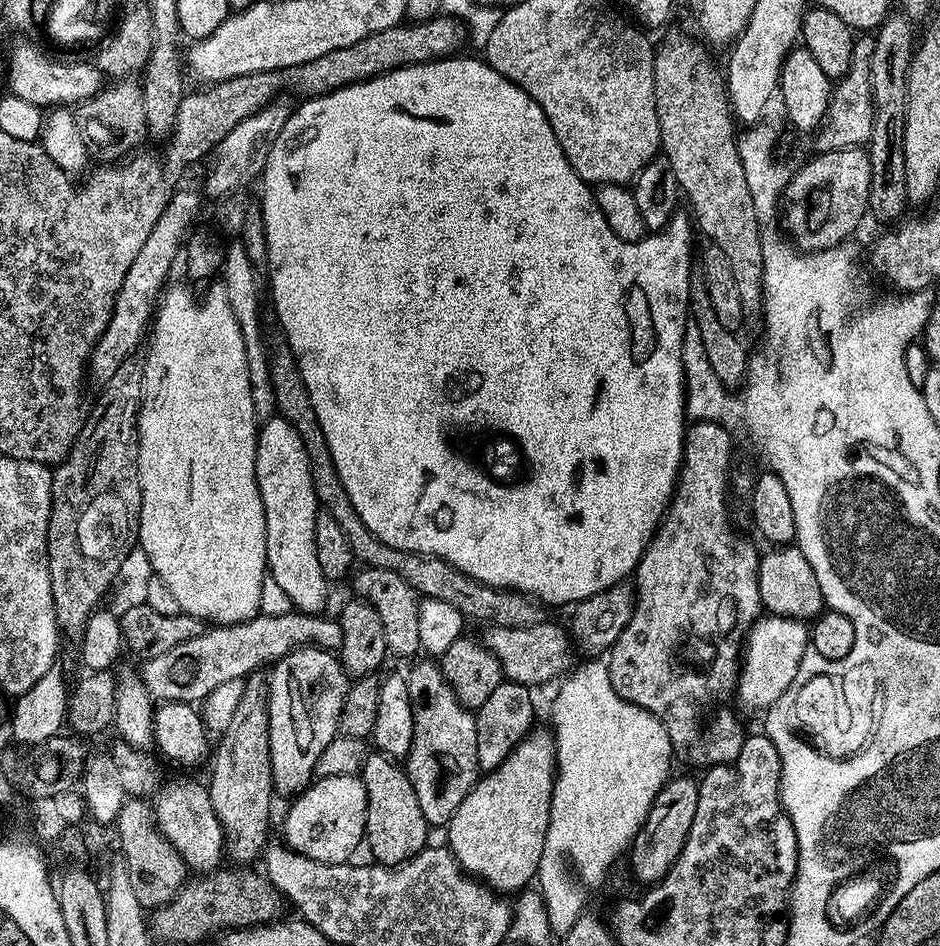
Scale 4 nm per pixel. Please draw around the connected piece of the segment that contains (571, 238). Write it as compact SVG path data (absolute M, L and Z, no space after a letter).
M433 58L433 59L431 59L431 60L429 60L429 61L427 61L427 62L425 62L425 63L422 63L422 64L408 64L408 65L406 65L406 67L404 67L404 68L396 68L396 69L395 69L395 70L394 70L394 71L392 71L392 72L383 72L383 73L382 73L382 74L381 74L381 76L376 76L376 77L374 77L374 79L372 79L372 80L363 80L363 81L362 81L362 82L358 82L358 83L357 83L357 84L346 84L346 85L344 85L344 87L343 87L343 88L336 88L336 89L334 89L334 91L332 91L332 92L328 92L328 93L326 93L326 95L325 95L325 96L314 96L314 97L311 97L311 98L308 98L308 99L305 99L305 100L304 100L304 101L303 101L303 103L301 103L301 104L304 104L304 105L302 105L302 106L301 106L301 108L299 108L299 107L297 107L297 108L296 108L296 109L295 109L295 111L293 111L293 113L292 113L292 115L291 115L291 116L289 116L289 118L288 118L288 121L287 121L287 122L286 122L286 126L282 126L282 134L278 134L278 138L277 138L277 139L276 139L276 141L275 141L275 142L274 142L274 146L273 146L273 147L272 147L272 149L271 149L271 150L270 150L270 154L269 154L269 155L268 155L268 161L267 161L267 162L266 162L266 166L265 166L265 167L264 167L264 170L263 170L263 173L262 173L262 181L263 181L263 180L264 180L264 208L263 208L263 207L262 207L262 215L263 215L263 217L264 217L264 237L265 237L265 238L266 238L266 246L267 246L267 247L268 247L268 258L267 258L267 261L266 261L266 269L267 269L267 268L268 268L268 284L269 284L269 286L270 286L270 287L272 287L272 304L273 304L273 306L274 306L274 307L276 307L276 316L277 316L277 318L278 318L278 319L280 319L280 328L281 328L281 330L280 330L280 329L279 329L279 331L280 331L280 332L281 332L281 333L282 333L282 336L283 336L283 339L284 339L284 340L285 340L285 341L286 341L286 343L287 343L287 346L288 346L288 349L290 349L290 350L291 350L291 352L292 352L292 356L293 356L293 357L294 357L294 358L295 358L295 359L296 359L296 364L297 364L297 366L299 366L299 368L300 368L300 377L301 377L301 378L302 378L302 382L306 382L306 390L307 390L307 391L308 391L308 393L309 393L309 394L310 394L310 402L311 402L311 403L312 403L312 409L313 409L313 410L314 410L314 414L318 414L318 426L322 426L322 434L326 434L326 442L327 442L327 443L328 443L328 445L329 445L329 446L330 446L330 454L334 454L334 466L335 466L335 467L336 467L336 469L337 469L337 470L338 470L338 474L339 474L339 475L340 475L340 477L341 477L341 478L342 478L342 486L346 486L346 494L347 494L347 495L348 495L348 497L349 497L349 498L350 498L350 502L351 502L351 503L352 503L352 505L353 505L353 506L354 506L354 510L355 510L355 511L356 511L356 513L358 513L358 514L359 514L359 516L360 516L360 520L361 520L361 521L362 521L362 523L364 523L364 524L365 524L365 526L366 526L366 527L368 527L368 528L369 528L369 530L371 530L371 532L375 532L375 533L376 533L376 539L377 539L377 540L379 540L379 541L380 541L380 543L382 543L382 544L386 544L386 545L389 545L389 546L391 546L391 547L393 547L393 548L397 548L397 549L398 549L398 550L402 550L402 551L403 551L403 552L418 552L418 553L420 553L420 555L422 555L422 556L437 556L437 557L438 557L438 558L442 558L442 559L443 559L443 560L445 560L445 561L446 561L446 562L450 562L450 563L451 563L451 564L453 564L453 565L454 565L454 567L456 567L456 568L457 568L457 569L458 569L458 570L462 570L462 571L463 571L463 572L465 572L465 573L466 573L466 575L467 575L467 576L472 576L472 577L473 577L473 578L474 578L474 579L475 579L475 580L480 580L480 581L481 581L481 582L482 582L482 583L483 583L483 584L488 584L488 585L490 585L490 586L491 586L491 587L492 587L492 588L502 588L502 589L505 589L505 590L511 590L511 591L514 591L514 592L519 592L519 593L521 593L521 594L527 594L527 595L528 595L528 596L529 596L529 597L531 597L531 596L530 596L530 595L532 595L532 596L537 596L537 598L538 598L538 599L540 599L540 600L545 600L545 602L546 602L546 603L548 603L548 604L568 604L568 603L569 603L569 604L568 604L568 605L571 605L571 604L572 604L572 603L573 603L573 602L579 602L579 601L582 601L582 600L585 600L585 599L586 599L586 598L590 598L590 597L591 597L591 596L593 596L593 595L594 595L594 594L598 594L598 593L599 593L599 592L601 592L601 591L602 591L602 590L606 590L606 589L607 589L607 588L613 588L613 586L614 586L614 585L616 585L616 584L619 584L619 583L621 583L621 582L624 582L624 581L627 581L627 580L628 580L628 579L629 579L629 577L631 577L631 576L632 576L632 575L633 575L633 573L635 573L635 570L636 570L636 566L637 566L637 564L639 564L639 562L640 562L640 557L641 557L641 556L643 556L643 554L644 554L644 550L645 550L645 547L646 547L646 545L647 545L647 543L648 543L648 541L649 541L649 540L651 540L651 539L652 539L652 537L653 537L653 535L654 535L654 533L655 533L655 531L656 531L656 529L657 529L657 527L658 527L658 525L659 525L659 523L660 523L660 521L661 521L661 519L662 519L662 517L663 517L663 515L664 515L664 513L665 513L665 511L666 511L666 509L667 509L667 507L668 507L668 505L669 505L669 503L670 503L670 501L671 501L671 499L672 499L672 494L673 494L673 492L675 492L675 491L676 491L676 482L677 482L677 479L678 479L678 477L679 477L679 474L680 474L680 469L681 469L681 467L682 467L682 461L683 461L683 459L684 459L684 434L685 434L685 431L686 431L686 413L685 413L685 410L684 410L684 389L685 389L685 386L684 386L684 367L682 367L682 366L681 366L681 365L680 365L680 359L681 359L681 358L682 358L682 342L683 342L683 341L684 341L684 327L686 327L686 326L687 326L687 325L688 325L688 324L689 324L689 322L690 322L690 305L689 305L689 303L688 303L688 291L689 291L689 290L690 290L690 286L691 286L691 285L692 285L692 278L693 278L693 275L694 275L694 269L692 269L692 244L691 244L691 240L692 240L692 232L693 232L693 233L694 233L694 224L693 224L693 221L692 221L692 220L691 220L691 219L689 219L689 217L688 217L688 216L687 216L687 215L685 215L685 216L686 216L686 217L684 217L684 216L680 216L680 215L681 215L681 214L676 214L676 215L673 215L673 218L672 218L672 221L670 221L670 223L668 223L668 225L666 225L666 226L665 226L665 228L663 228L663 230L661 230L661 231L660 231L660 232L654 232L654 233L651 233L651 234L646 234L646 235L644 235L644 237L642 237L642 238L641 238L641 239L640 239L640 240L635 240L635 241L634 241L634 242L626 242L626 241L625 241L625 240L623 240L623 239L622 239L622 238L618 238L618 234L614 234L614 230L610 230L610 226L609 226L609 225L608 225L608 223L607 223L607 222L606 222L606 218L605 218L605 217L604 217L604 215L603 215L603 214L602 214L602 210L598 210L598 206L597 206L597 205L596 205L596 197L595 197L595 195L594 195L594 192L593 192L593 189L592 189L592 188L591 188L591 187L590 187L590 185L589 185L589 183L588 183L588 181L586 181L586 180L584 180L584 179L582 179L582 178L581 178L581 177L580 177L580 176L579 176L579 175L578 175L578 173L577 173L577 172L576 172L576 171L575 171L575 170L573 170L573 168L572 168L572 167L571 167L571 166L570 166L570 162L569 162L569 161L568 161L568 160L567 160L567 159L566 159L566 157L564 157L564 151L563 151L563 150L562 150L562 146L558 146L558 138L554 138L554 130L553 130L553 129L552 129L552 127L551 127L551 126L550 126L550 122L549 122L549 121L548 121L548 119L547 119L547 118L546 118L546 114L545 114L545 113L544 113L544 112L543 112L543 110L542 110L542 109L541 109L541 108L540 108L540 107L539 107L539 106L538 106L538 102L534 102L534 98L530 98L530 97L529 97L529 96L527 96L527 94L526 94L526 93L525 93L525 92L523 92L523 91L522 91L522 90L521 90L521 89L520 89L520 88L519 88L519 87L518 87L518 85L516 85L516 84L515 84L515 83L514 83L514 82L510 82L510 81L509 81L509 80L508 80L508 79L507 79L507 78L506 78L506 77L504 77L504 76L503 76L503 75L502 75L502 74L498 74L498 70L494 70L494 69L493 69L493 68L492 68L492 67L490 67L490 66L489 66L489 64L487 64L487 62L485 62L485 61L484 61L484 60L483 60L483 59L480 59L480 58L477 58L477 60L456 60L456 59L460 59L460 58Z

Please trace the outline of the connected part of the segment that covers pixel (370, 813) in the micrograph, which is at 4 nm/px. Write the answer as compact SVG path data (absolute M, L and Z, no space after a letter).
M368 754L364 757L364 764L358 773L366 788L366 822L364 834L366 848L372 851L371 859L380 865L395 865L406 862L414 855L418 855L429 843L428 831L430 825L422 814L422 806L418 806L418 794L414 794L414 786L410 782L407 771L390 756L383 754Z

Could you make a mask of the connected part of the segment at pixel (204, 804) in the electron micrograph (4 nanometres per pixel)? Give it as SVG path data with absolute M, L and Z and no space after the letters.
M172 780L168 785L161 787L154 796L154 811L156 827L160 829L165 839L176 848L178 854L184 859L187 867L196 874L211 874L221 867L220 859L225 859L224 831L214 814L210 802L210 794L203 783L195 784L192 780Z

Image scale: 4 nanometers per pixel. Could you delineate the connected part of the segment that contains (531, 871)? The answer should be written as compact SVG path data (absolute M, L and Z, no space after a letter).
M533 727L516 749L497 768L485 771L476 785L462 798L456 813L446 825L447 847L461 867L476 880L500 894L519 893L533 883L540 871L540 859L548 833L548 815L552 805L552 787L556 785L556 742L547 727Z

